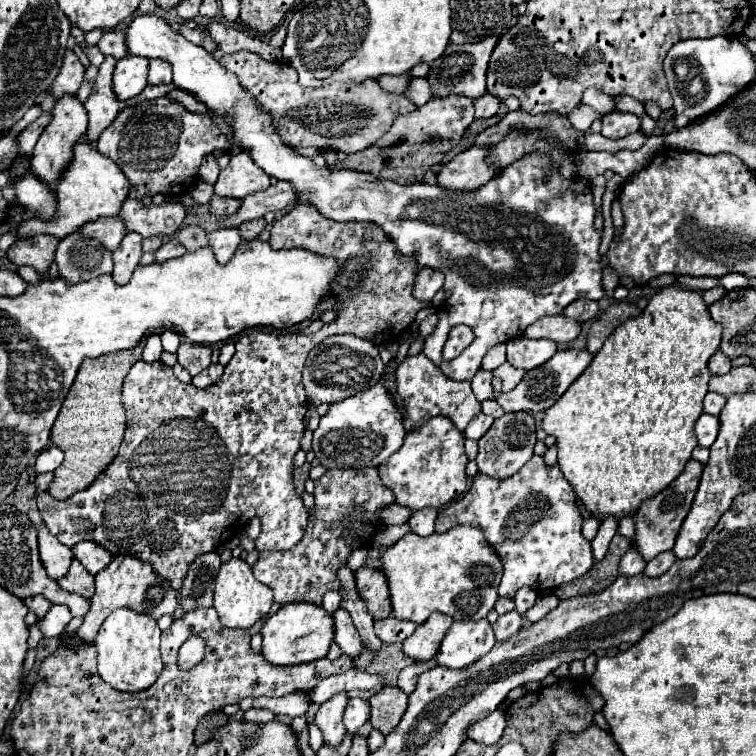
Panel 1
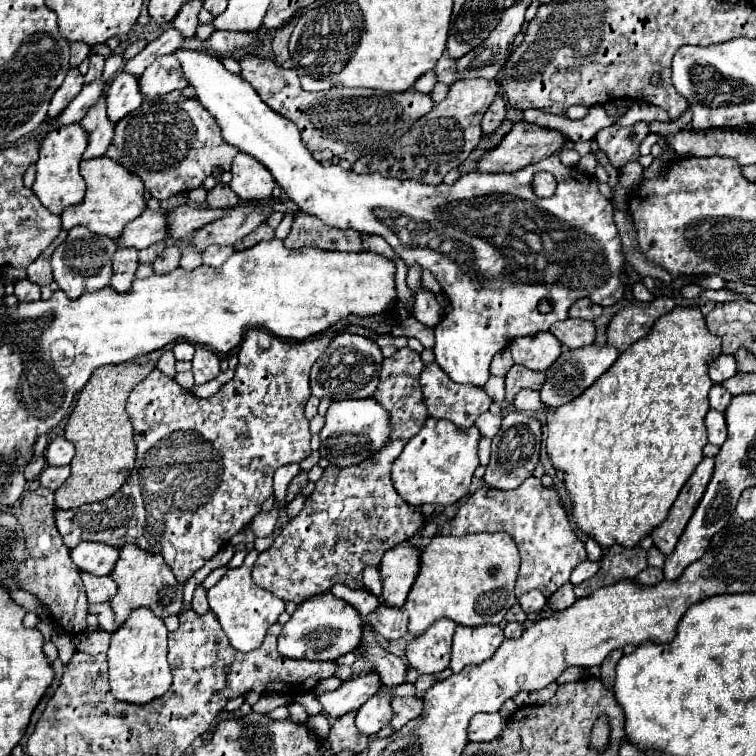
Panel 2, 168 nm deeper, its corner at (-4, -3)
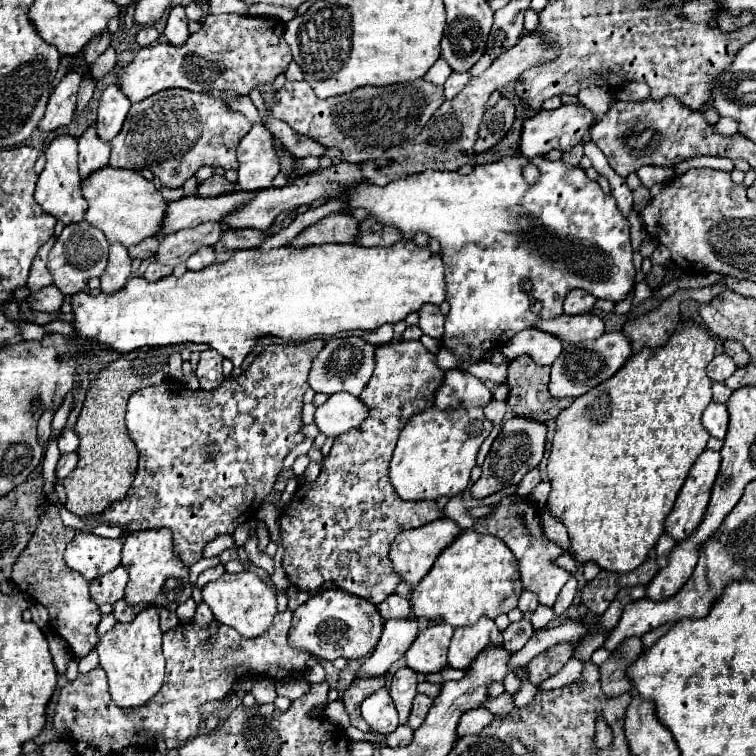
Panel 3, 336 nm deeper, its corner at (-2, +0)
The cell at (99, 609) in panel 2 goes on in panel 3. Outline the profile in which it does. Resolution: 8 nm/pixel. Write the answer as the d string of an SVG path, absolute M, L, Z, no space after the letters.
M118 600L118 602L114 602L114 612L112 614L118 622L132 622L132 618L138 614L138 608L128 606L124 600Z

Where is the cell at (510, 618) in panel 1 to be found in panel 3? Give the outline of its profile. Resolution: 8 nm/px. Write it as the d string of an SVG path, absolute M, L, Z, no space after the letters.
M518 620L518 622L510 622L510 626L502 632L504 634L504 648L510 652L518 652L534 634L534 626L530 620Z

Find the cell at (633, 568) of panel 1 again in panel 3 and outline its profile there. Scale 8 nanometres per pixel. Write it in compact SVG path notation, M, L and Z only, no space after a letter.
M660 536L660 540L658 540L658 544L656 544L656 564L658 564L658 568L664 568L666 566L666 562L668 562L668 554L670 554L670 550L672 550L672 546L674 546L676 542L670 538L670 536Z

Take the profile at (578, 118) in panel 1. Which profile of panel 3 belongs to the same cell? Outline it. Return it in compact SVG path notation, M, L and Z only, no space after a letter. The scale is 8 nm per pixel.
M720 118L716 124L712 124L712 130L720 132L720 134L728 134L728 136L732 136L732 134L738 132L736 120L732 120L732 118Z

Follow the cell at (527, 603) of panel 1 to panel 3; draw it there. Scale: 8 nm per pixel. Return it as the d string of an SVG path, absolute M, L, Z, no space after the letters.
M524 590L522 596L520 596L520 600L518 600L518 608L520 608L522 612L534 612L536 606L538 606L536 596L534 596L532 592L526 592L526 590Z

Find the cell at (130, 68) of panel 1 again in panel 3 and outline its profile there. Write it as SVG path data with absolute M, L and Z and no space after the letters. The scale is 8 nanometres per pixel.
M112 84L102 92L100 106L98 106L98 120L96 120L100 138L112 140L120 132L130 106L132 102L128 100L128 96L122 92L118 84Z

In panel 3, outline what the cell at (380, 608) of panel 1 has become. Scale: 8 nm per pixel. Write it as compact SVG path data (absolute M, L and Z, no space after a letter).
M442 518L442 520L434 520L430 524L424 524L420 528L414 528L414 530L404 530L400 532L392 546L390 546L390 562L392 562L392 568L394 572L400 576L402 582L406 582L408 586L416 586L424 576L426 572L432 568L436 556L448 546L448 542L452 542L456 538L456 534L460 534L460 528L456 526L456 522L452 522L450 518Z

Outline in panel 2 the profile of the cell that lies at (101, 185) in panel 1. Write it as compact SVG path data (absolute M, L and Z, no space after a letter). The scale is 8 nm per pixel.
M108 157L82 161L80 173L86 181L86 197L80 205L68 207L62 213L62 227L66 231L70 231L72 227L82 225L98 235L106 235L106 237L116 241L122 235L126 223L130 223L138 215L142 215L142 211L146 209L142 179L138 179L138 175L126 171L120 163L114 163Z

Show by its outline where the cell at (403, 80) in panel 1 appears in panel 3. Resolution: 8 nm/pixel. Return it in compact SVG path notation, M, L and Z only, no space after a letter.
M438 60L428 72L426 72L426 76L424 76L424 80L428 80L430 84L434 84L434 86L442 86L444 84L444 80L448 78L452 74L452 68L448 66L448 62L446 60Z

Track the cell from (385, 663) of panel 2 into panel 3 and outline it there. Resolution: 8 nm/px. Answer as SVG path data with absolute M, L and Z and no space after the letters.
M408 666L400 668L400 672L394 672L390 680L390 696L400 714L400 724L404 724L404 720L408 718L412 700L416 696L416 684L418 684L418 676Z

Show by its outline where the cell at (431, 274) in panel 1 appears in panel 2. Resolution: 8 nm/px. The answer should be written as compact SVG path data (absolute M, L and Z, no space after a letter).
M420 289L420 291L416 293L414 317L416 317L422 325L434 329L434 327L442 321L442 315L444 315L444 311L442 311L442 307L438 305L434 293L430 293L428 289L426 289L426 291Z

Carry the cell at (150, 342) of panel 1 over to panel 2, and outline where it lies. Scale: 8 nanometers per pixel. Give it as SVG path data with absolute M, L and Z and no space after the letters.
M164 351L164 355L160 357L160 361L158 361L158 369L164 373L164 375L168 375L168 377L174 377L176 375L176 357L174 357L174 353L172 351Z

